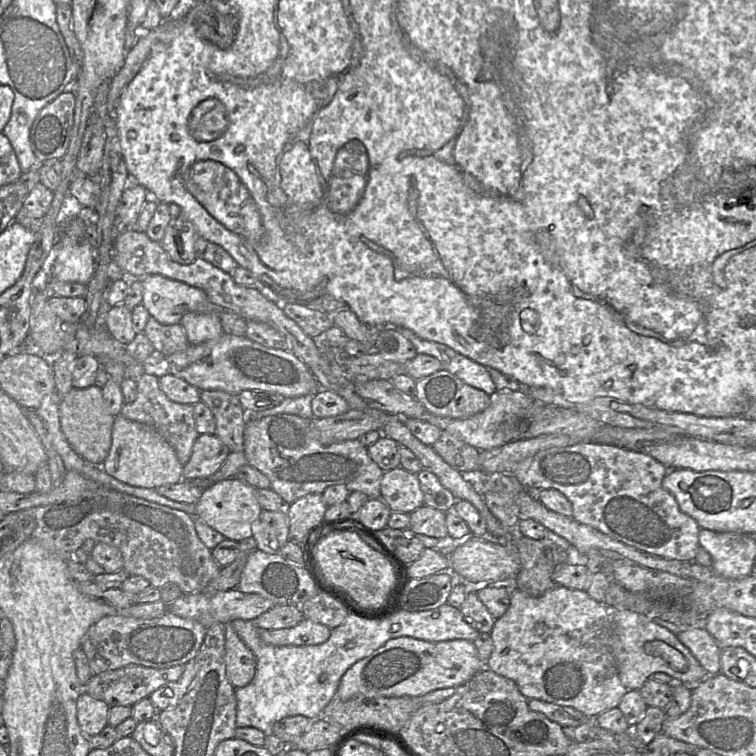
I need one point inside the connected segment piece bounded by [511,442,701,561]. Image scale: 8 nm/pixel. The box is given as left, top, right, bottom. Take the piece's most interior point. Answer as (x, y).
(618, 491)

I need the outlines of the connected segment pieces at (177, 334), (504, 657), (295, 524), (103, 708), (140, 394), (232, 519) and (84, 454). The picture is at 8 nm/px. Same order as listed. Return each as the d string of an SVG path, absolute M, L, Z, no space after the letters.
M152 316L149 317L143 333L148 337L157 355L168 356L186 349L190 344L180 324L161 324Z
M556 585L539 597L532 597L512 586L510 606L503 616L495 620L490 635L494 648L485 664L485 668L514 681L520 693L527 699L538 699L560 706L571 707L588 717L596 718L601 713L618 707L624 694L629 691L620 681L617 664L612 653L611 609L591 598L587 591Z
M309 494L287 505L290 540L302 545L309 530L324 518L327 507L322 494Z
M82 691L76 702L77 720L82 732L89 736L98 734L108 725L110 706Z
M141 373L137 377L136 386L135 400L131 403L124 403L120 414L129 420L154 428L169 442L178 460L185 465L191 457L193 444L199 435L195 426L193 405L170 400L159 386L159 377L153 373Z
M236 477L214 483L204 490L196 503L195 517L223 534L227 539L250 540L253 536L253 524L263 511L255 496L255 489Z
M95 385L84 389L73 387L61 398L59 418L61 430L72 449L86 461L101 465L111 448L112 427L115 419L105 405L102 388Z

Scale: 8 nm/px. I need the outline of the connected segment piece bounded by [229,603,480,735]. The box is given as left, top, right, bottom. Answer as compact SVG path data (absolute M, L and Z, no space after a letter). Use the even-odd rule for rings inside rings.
M447 603L426 611L394 609L376 616L363 616L354 612L338 627L332 629L329 639L320 645L274 646L264 643L260 630L253 621L235 620L231 623L257 661L252 681L235 689L237 727L254 727L272 734L273 725L286 717L302 715L315 720L336 697L340 680L357 661L368 657L388 640L412 637L429 642L464 639L473 641L480 632L464 618L460 609ZM438 613L438 617L433 615Z

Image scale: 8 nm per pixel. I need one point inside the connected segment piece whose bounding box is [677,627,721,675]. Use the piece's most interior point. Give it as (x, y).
(702, 645)

